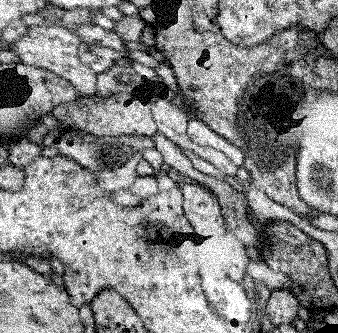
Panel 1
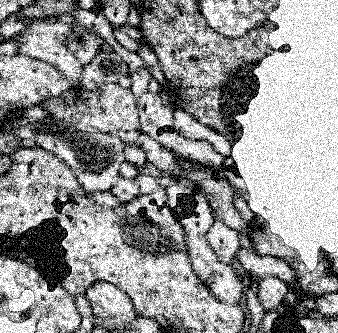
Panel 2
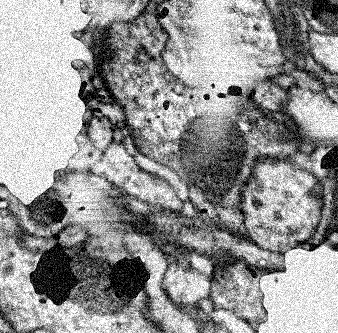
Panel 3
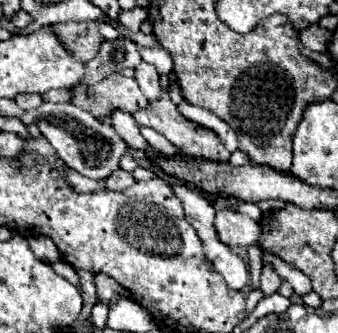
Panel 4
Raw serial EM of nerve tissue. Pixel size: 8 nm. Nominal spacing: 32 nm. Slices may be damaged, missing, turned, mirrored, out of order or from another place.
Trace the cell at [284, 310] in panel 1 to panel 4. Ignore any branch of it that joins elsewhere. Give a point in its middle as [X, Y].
[270, 282]

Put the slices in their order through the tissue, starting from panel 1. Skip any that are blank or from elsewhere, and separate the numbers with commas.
1, 2, 3, 4

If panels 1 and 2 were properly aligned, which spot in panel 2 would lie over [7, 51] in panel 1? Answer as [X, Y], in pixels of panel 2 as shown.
[2, 44]

